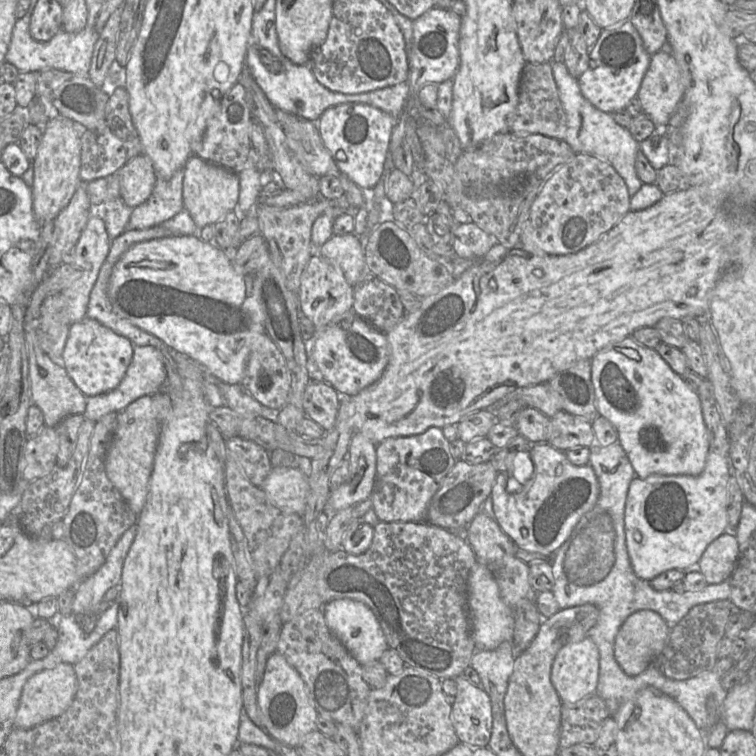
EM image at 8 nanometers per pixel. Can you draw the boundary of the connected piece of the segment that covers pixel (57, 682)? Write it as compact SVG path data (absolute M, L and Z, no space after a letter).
M60 663L32 676L24 685L14 728L30 729L62 715L72 704L78 681L74 665Z

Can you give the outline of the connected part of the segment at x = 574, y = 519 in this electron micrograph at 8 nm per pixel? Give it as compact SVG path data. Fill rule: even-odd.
M546 442L533 444L529 456L534 473L519 491L507 492L507 472L497 473L490 494L493 512L499 527L517 547L552 556L569 538L580 518L593 509L600 487L590 465L570 463L563 451ZM521 529L527 530L525 538Z

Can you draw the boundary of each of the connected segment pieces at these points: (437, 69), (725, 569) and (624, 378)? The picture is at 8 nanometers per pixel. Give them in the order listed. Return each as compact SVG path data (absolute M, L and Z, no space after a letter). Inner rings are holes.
M433 7L413 21L412 56L408 83L412 92L426 84L453 80L459 67L459 35L462 17L450 9Z
M723 533L712 541L698 562L698 571L707 584L729 580L738 561L740 549L734 533Z
M631 336L608 345L591 359L591 381L600 416L615 427L618 443L624 449L636 477L650 475L699 475L709 454L709 439L699 395L674 372L656 349L639 344Z

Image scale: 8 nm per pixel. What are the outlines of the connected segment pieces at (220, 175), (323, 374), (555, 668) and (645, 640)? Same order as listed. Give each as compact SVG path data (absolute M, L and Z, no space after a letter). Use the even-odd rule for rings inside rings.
M192 155L184 165L183 203L199 228L214 225L227 213L235 211L239 199L238 174Z
M352 309L316 329L310 343L307 370L310 380L315 367L320 378L341 396L353 397L381 377L388 361L389 345L386 335L372 328Z
M589 636L558 651L551 668L551 682L562 704L575 704L593 695L598 680L599 650Z
M640 610L631 614L619 628L614 642L614 656L622 670L628 676L637 676L644 672L661 656L668 637L669 629L662 617L650 610Z

